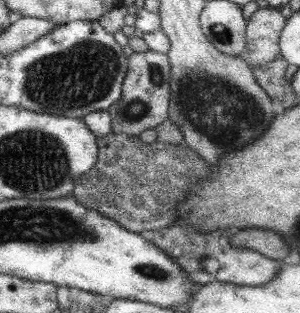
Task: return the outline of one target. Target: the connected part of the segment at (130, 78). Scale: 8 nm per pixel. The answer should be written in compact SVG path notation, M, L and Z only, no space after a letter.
M153 51L133 52L129 57L128 74L125 75L121 97L107 111L111 116L111 132L137 136L142 131L159 126L168 118L171 101L171 64L165 54Z

